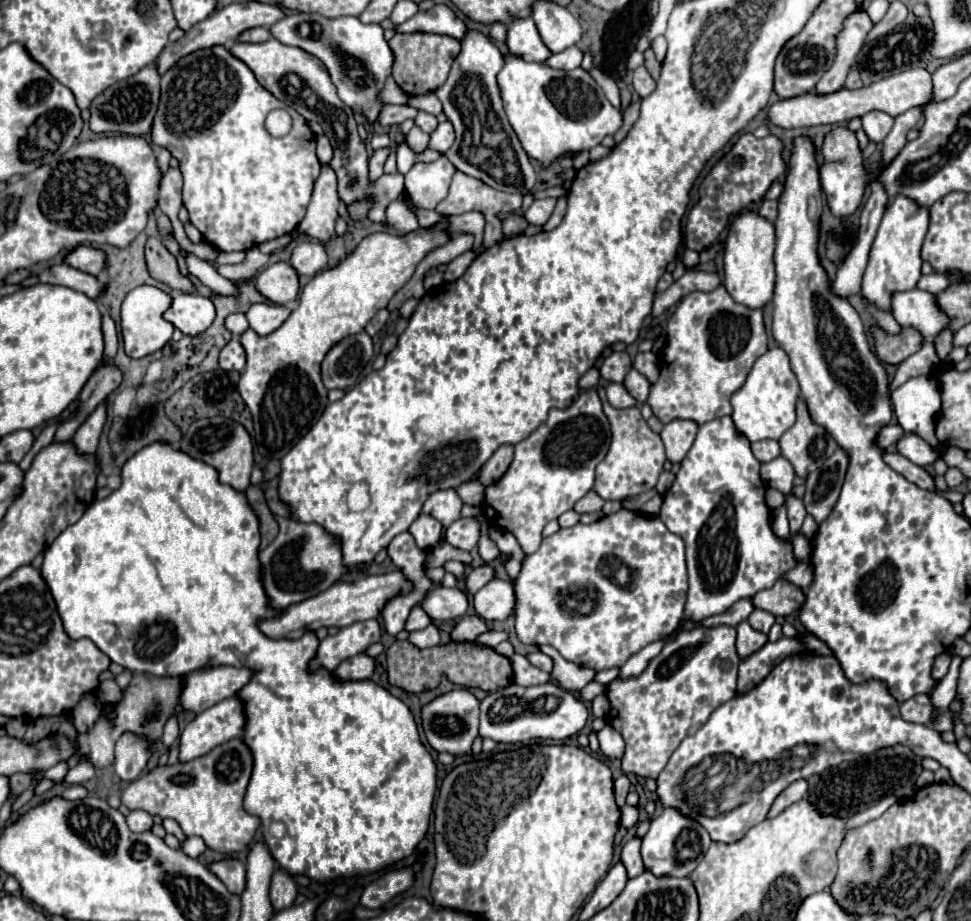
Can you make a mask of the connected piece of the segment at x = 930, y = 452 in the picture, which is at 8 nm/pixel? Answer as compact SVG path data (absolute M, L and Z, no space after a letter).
M916 434L900 438L898 452L918 466L932 466L942 456L942 448L938 448L938 450L932 448L926 440L922 440Z

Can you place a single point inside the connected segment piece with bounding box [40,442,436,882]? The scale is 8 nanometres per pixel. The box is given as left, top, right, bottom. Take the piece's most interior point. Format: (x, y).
(163, 575)

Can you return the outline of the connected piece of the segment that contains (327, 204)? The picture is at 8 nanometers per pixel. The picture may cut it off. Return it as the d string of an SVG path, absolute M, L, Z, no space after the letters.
M322 164L320 176L314 182L312 200L308 204L304 220L296 226L302 234L328 242L334 236L334 222L338 218L338 192L336 192L336 174L332 168Z

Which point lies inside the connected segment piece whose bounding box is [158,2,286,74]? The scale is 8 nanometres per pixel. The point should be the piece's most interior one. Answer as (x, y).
(225, 25)

